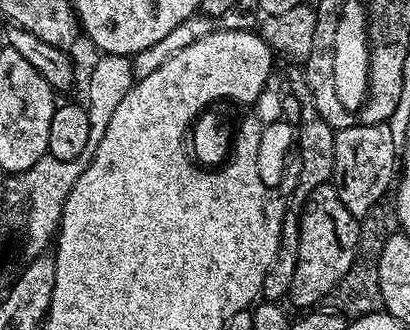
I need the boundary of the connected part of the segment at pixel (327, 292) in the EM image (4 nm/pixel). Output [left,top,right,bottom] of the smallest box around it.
[289,183,358,311]

